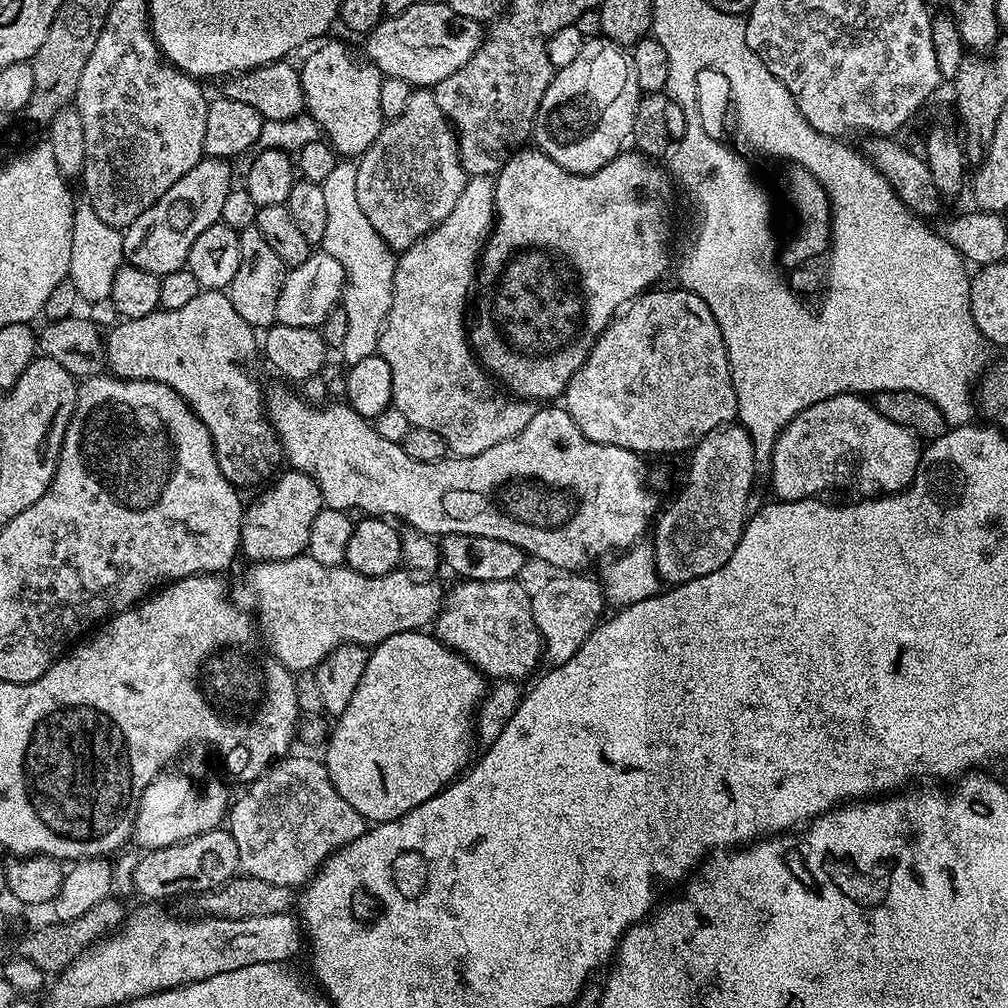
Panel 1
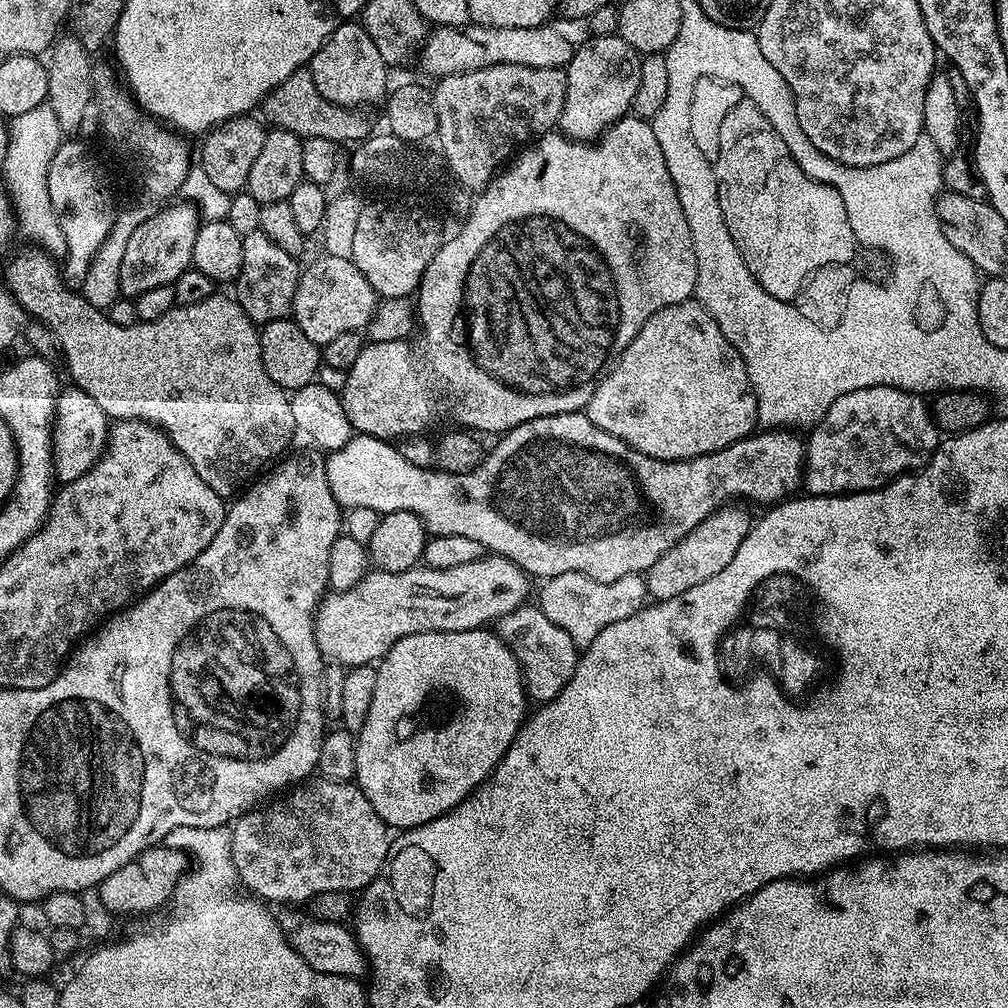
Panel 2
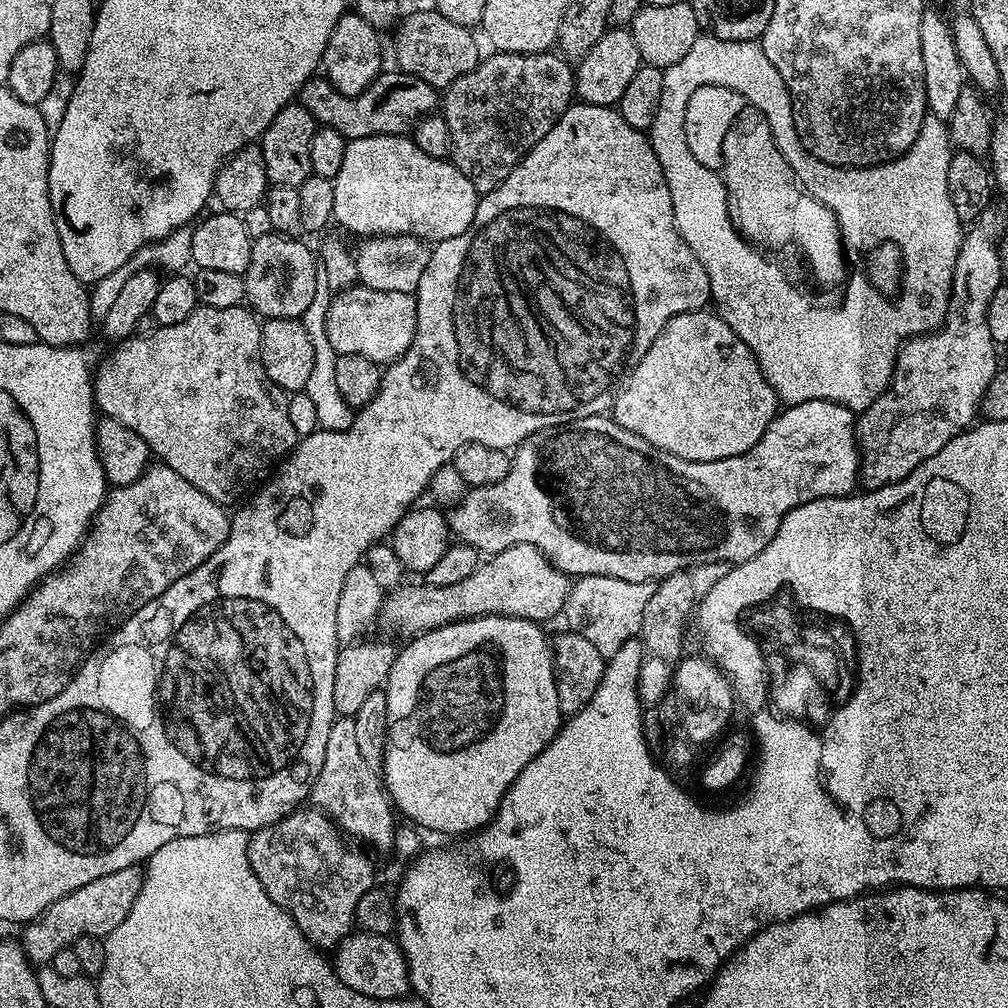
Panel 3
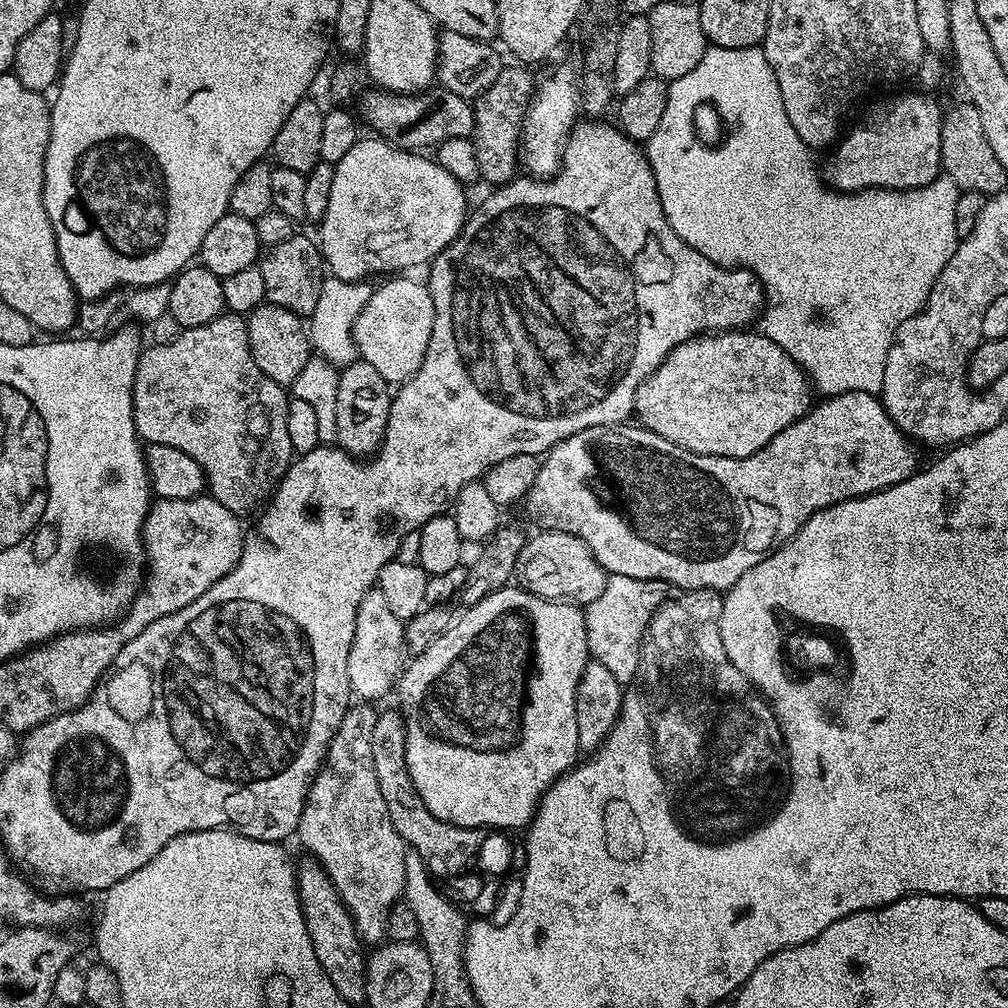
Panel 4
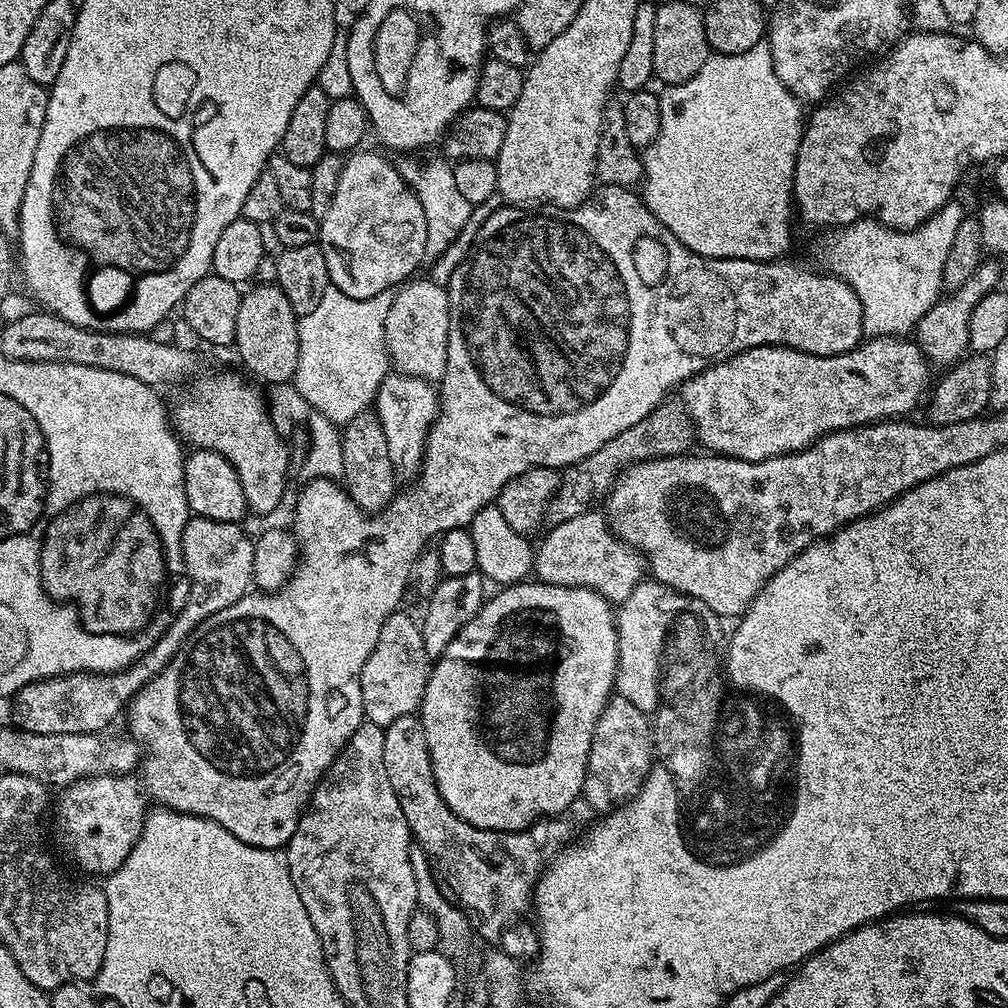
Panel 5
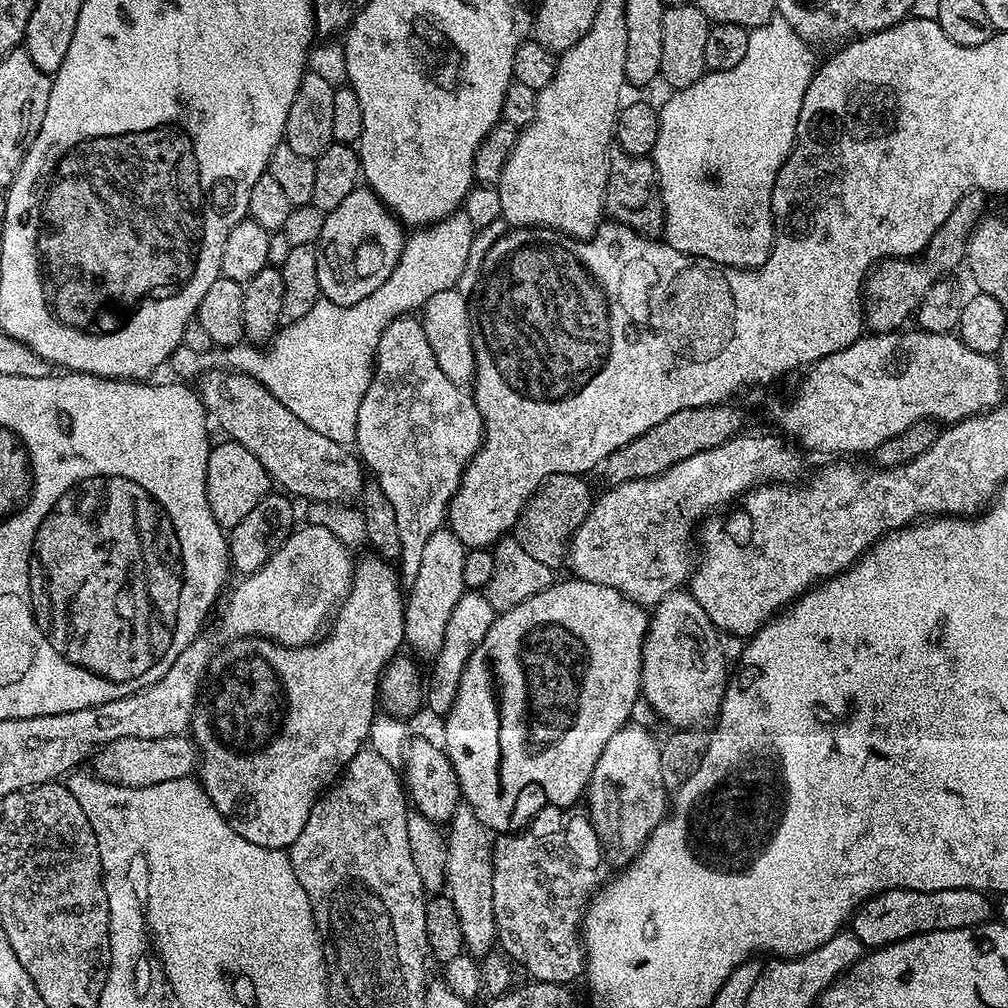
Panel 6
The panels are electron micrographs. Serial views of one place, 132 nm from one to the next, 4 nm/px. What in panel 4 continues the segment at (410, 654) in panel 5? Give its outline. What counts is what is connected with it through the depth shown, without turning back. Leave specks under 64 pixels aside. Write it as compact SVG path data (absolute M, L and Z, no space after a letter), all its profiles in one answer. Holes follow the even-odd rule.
M378 588L368 592L358 608L354 642L347 662L347 677L353 693L363 701L377 702L397 687L408 662L405 623L392 613L384 594Z

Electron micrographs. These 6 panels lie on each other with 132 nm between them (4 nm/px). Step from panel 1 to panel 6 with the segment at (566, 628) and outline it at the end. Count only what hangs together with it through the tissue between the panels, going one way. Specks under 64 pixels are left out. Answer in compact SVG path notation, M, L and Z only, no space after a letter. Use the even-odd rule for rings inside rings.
M681 590L672 592L662 602L658 602L650 612L648 632L644 636L642 652L642 674L640 675L640 690L642 700L647 707L667 707L668 713L674 719L683 720L685 717L706 716L719 717L724 703L724 691L728 688L730 670L723 666L726 648L720 645L721 633L712 625L706 610L698 606L691 591Z

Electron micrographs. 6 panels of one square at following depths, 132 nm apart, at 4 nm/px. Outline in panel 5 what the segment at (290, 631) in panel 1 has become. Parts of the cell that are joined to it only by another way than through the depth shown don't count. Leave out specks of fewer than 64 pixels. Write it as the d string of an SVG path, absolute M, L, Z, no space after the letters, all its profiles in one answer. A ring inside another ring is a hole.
M589 510L578 514L578 518L570 518L561 524L553 524L547 529L544 541L540 548L535 549L534 576L539 583L553 584L554 586L566 586L567 588L592 588L602 598L606 598L609 604L619 604L630 596L630 590L638 586L646 576L646 561L635 548L617 538L607 515L603 511Z

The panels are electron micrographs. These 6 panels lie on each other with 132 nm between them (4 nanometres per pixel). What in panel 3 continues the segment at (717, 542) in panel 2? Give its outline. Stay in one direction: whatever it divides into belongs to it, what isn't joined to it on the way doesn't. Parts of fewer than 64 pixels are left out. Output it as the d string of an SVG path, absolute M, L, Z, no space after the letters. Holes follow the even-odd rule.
M723 561L718 563L695 564L695 566L665 576L656 585L655 592L650 596L643 611L642 626L638 636L641 641L641 673L649 674L659 679L668 664L676 664L683 655L684 634L686 622L693 617L696 608L704 600L711 587L724 578L728 573L729 565Z

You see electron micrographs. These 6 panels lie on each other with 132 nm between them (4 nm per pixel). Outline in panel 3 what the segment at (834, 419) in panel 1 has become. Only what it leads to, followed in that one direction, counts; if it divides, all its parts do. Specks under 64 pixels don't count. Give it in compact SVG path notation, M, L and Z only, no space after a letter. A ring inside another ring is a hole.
M989 210L980 215L980 219L971 225L972 228L963 233L960 241L960 249L958 250L958 258L954 262L954 270L952 271L952 286L948 294L948 313L944 316L944 322L939 328L925 332L921 335L911 337L900 345L900 354L896 357L896 369L892 372L892 381L885 388L884 392L878 399L873 402L864 412L859 413L856 421L856 434L858 437L858 447L860 449L860 475L865 489L871 490L881 488L887 484L897 484L902 478L909 476L914 469L922 462L926 462L926 458L934 458L934 454L938 454L938 450L942 450L942 446L946 446L946 442L950 442L961 432L967 428L973 427L974 421L977 419L980 411L980 403L986 394L986 390L990 386L990 382L994 378L998 367L996 361L996 352L998 346L990 338L990 325L986 323L986 310L990 306L990 298L994 298L994 290L998 290L1002 286L1000 279L1005 279L1005 272L1002 270L1002 262L1000 261L1000 244L995 240L995 236L1000 236L1004 232L1004 216L995 210Z

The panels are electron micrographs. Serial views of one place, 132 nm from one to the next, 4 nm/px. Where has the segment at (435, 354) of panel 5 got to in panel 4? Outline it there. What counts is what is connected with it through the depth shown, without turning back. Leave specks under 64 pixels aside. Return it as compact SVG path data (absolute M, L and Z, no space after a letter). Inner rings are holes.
M400 274L388 278L385 284L375 285L370 294L370 302L358 314L354 322L352 337L356 343L359 359L370 362L382 378L386 378L389 386L399 386L408 381L422 366L422 358L426 358L426 346L430 346L430 334L434 330L434 302L428 293L427 283L407 280L407 275Z

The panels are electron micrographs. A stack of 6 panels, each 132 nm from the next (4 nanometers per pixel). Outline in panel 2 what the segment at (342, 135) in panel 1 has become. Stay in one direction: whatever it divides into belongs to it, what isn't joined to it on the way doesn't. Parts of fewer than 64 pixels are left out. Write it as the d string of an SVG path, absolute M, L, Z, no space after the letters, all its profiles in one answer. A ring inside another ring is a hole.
M341 22L330 38L314 54L310 61L314 86L322 98L347 108L364 108L368 104L379 105L389 91L389 64L382 60L378 47L360 22Z

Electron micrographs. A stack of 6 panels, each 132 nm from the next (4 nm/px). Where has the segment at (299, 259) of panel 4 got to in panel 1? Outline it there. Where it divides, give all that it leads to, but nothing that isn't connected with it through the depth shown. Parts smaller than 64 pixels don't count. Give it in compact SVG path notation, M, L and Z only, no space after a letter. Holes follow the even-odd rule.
M255 224L239 229L240 241L238 242L238 271L228 283L226 295L238 310L242 322L246 322L254 330L267 330L276 323L276 311L278 310L278 294L282 294L286 265L274 249L262 238L262 234L256 229Z

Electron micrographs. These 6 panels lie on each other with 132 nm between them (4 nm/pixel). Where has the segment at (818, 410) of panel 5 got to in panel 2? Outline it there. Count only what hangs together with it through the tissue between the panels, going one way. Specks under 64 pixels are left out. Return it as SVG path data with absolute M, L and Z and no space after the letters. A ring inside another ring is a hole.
M695 299L666 306L662 310L658 310L658 314L654 314L648 319L646 326L642 326L642 330L638 330L634 342L630 342L630 346L626 346L620 359L612 365L608 375L597 383L594 394L588 403L586 415L590 418L590 422L594 422L594 426L606 430L606 434L614 434L614 438L626 442L634 450L659 460L693 460L696 456L721 452L726 446L738 442L743 436L753 435L758 428L756 396L752 393L750 378L746 374L746 362L740 357L738 350L734 350L734 346L730 346L726 334L722 334L722 330L718 330L718 322L714 322L714 318L710 318L708 311Z

